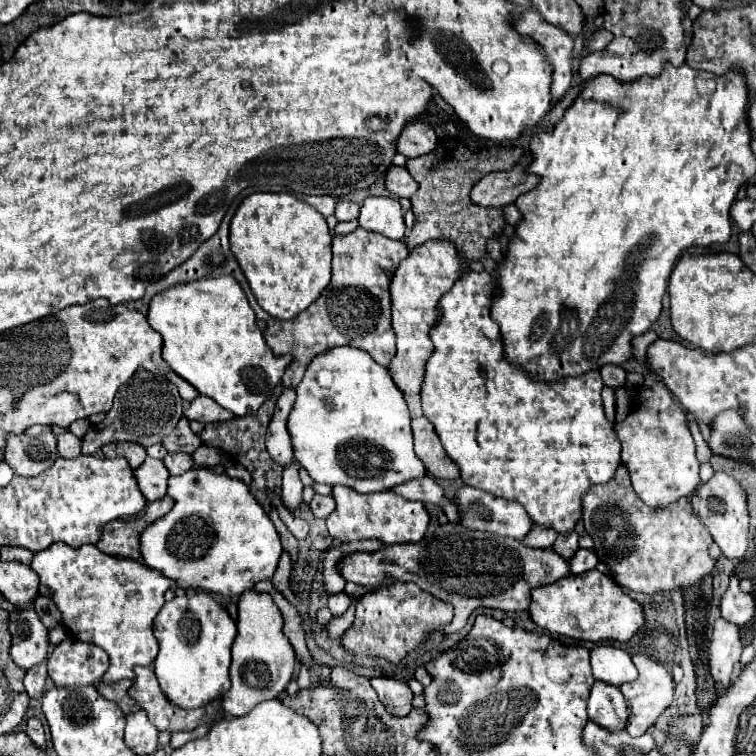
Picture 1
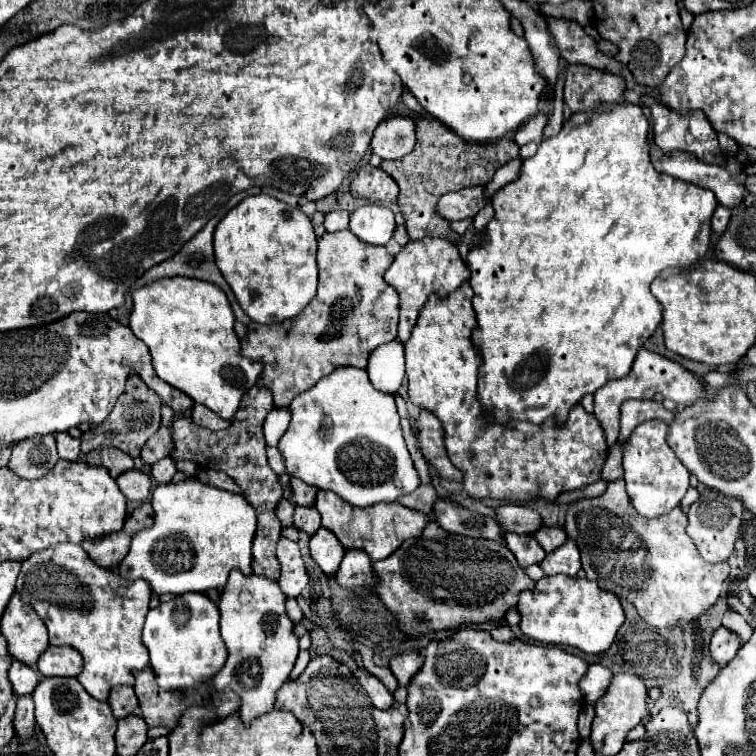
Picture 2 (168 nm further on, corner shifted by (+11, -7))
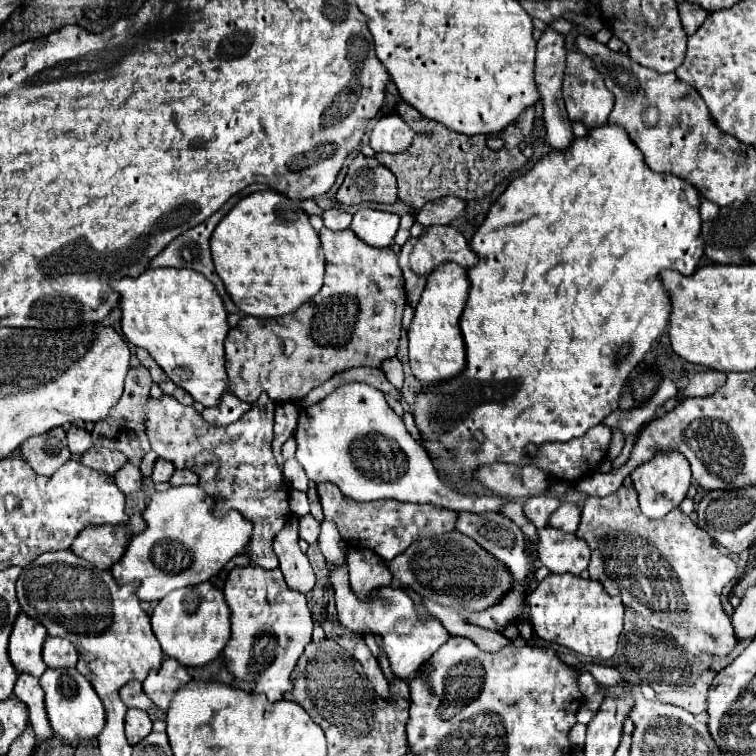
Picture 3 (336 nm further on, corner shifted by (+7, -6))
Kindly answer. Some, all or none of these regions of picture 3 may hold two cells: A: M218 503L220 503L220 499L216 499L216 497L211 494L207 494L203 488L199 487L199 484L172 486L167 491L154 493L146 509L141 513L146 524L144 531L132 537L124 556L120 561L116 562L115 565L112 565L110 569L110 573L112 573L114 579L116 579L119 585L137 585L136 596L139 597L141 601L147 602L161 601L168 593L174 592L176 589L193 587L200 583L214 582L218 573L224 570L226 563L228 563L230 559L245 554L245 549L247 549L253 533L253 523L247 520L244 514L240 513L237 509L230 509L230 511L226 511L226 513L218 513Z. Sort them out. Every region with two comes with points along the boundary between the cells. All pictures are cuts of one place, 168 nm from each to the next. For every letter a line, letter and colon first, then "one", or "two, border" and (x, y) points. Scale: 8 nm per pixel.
A: one

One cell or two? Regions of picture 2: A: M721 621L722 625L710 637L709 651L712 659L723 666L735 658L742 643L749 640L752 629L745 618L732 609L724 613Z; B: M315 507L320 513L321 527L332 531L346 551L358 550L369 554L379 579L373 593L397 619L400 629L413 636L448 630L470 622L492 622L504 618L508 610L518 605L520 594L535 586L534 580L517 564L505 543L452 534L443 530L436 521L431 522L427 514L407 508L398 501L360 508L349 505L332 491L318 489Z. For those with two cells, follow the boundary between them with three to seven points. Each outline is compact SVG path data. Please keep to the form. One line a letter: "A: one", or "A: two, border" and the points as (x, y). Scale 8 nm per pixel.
A: two, border (722, 625), (728, 626), (733, 630), (742, 642)
B: two, border (430, 522), (418, 535), (406, 539), (392, 553), (383, 559), (373, 561)

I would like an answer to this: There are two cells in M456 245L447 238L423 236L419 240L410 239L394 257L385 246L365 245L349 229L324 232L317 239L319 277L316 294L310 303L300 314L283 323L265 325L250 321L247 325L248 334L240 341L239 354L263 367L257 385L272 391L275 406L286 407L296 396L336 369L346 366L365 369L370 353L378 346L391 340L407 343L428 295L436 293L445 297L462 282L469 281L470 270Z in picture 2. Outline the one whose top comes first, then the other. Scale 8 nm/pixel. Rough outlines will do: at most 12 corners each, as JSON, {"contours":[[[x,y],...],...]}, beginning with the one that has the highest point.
{"contours":[[[349,229],[317,239],[317,291],[250,321],[241,356],[286,407],[397,340],[394,256]],[[410,239],[384,279],[400,298],[397,340],[407,343],[429,294],[471,276],[457,244]]]}

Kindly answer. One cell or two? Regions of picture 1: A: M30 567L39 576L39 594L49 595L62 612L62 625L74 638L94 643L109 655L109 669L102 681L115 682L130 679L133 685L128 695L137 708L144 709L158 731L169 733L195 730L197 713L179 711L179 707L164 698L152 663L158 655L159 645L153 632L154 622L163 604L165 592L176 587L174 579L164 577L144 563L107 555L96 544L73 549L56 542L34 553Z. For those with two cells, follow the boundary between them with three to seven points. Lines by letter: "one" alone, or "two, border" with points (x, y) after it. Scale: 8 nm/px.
A: two, border (151, 666), (138, 665), (133, 670), (134, 676), (132, 679)

